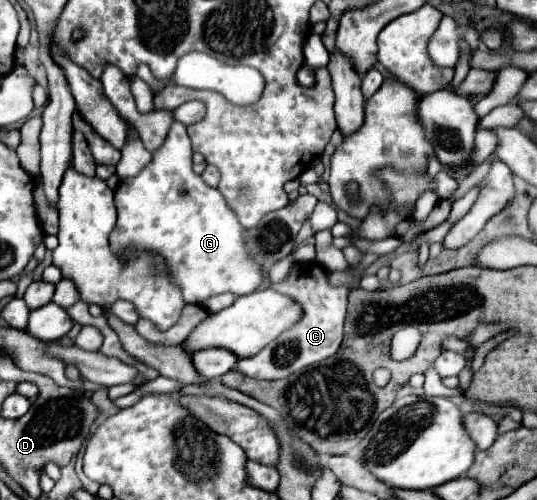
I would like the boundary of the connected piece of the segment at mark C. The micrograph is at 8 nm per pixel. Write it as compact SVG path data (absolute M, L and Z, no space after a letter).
M316 262L294 264L290 274L282 282L272 284L270 288L296 300L296 304L300 304L302 312L306 312L306 314L292 328L282 332L272 344L262 348L256 356L238 360L236 368L250 378L278 380L278 378L288 378L290 374L294 374L310 364L316 364L324 358L334 356L342 342L342 328L344 328L350 290L346 286L332 286L330 272Z

